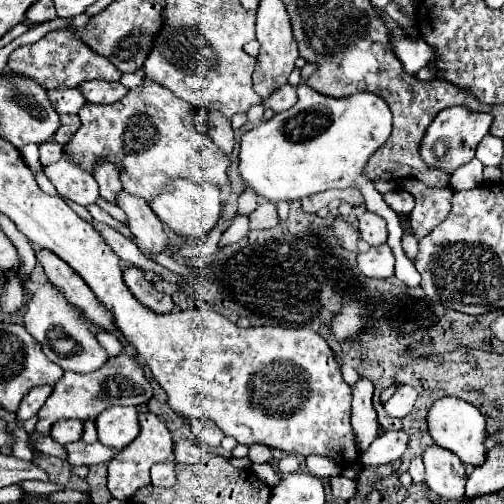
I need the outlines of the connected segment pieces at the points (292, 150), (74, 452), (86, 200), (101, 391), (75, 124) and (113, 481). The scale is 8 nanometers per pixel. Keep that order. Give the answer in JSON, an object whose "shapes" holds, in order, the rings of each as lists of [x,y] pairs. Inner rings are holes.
{"shapes":[[[[301,82],[297,86],[297,102],[289,110],[275,114],[271,120],[249,130],[241,138],[239,172],[241,172],[241,178],[245,180],[245,184],[253,186],[255,192],[259,196],[267,198],[269,202],[301,200],[305,196],[311,196],[311,194],[317,194],[317,192],[329,190],[329,188],[359,188],[361,194],[365,196],[367,210],[383,216],[387,222],[387,230],[389,230],[387,244],[391,246],[393,256],[395,256],[395,276],[401,282],[405,282],[407,286],[419,286],[421,276],[401,248],[403,228],[399,224],[399,216],[385,204],[383,196],[373,188],[373,182],[363,174],[363,168],[365,168],[369,156],[377,148],[381,148],[389,136],[391,136],[391,110],[381,96],[371,94],[371,92],[359,92],[359,94],[351,94],[351,96],[333,98],[333,96],[313,92],[313,88],[309,88],[307,84]]],[[[77,440],[73,444],[65,444],[63,446],[67,452],[67,462],[71,466],[91,466],[91,464],[101,464],[101,462],[109,462],[113,458],[113,450],[105,448],[101,442],[93,442],[93,444],[85,444],[83,440]]],[[[59,160],[55,164],[45,166],[45,176],[53,182],[57,194],[63,200],[71,200],[79,206],[93,204],[99,198],[97,182],[89,172],[83,172],[75,164],[67,160]]],[[[119,354],[115,358],[109,358],[101,368],[79,374],[79,372],[65,372],[63,378],[53,386],[53,394],[47,398],[45,406],[39,410],[39,422],[37,430],[41,434],[49,434],[51,426],[61,418],[97,418],[105,408],[123,404],[123,406],[145,406],[149,398],[153,396],[151,380],[145,376],[141,364],[127,354]]],[[[61,114],[59,120],[61,120],[61,126],[59,126],[59,130],[53,134],[53,140],[57,140],[59,144],[67,144],[69,138],[71,138],[71,136],[77,132],[77,128],[81,126],[81,122],[79,122],[79,116],[71,116],[71,114]]],[[[139,412],[139,436],[125,446],[109,464],[107,464],[107,488],[113,498],[129,500],[139,488],[149,484],[149,468],[155,462],[173,460],[173,440],[167,426],[151,412]]]]}

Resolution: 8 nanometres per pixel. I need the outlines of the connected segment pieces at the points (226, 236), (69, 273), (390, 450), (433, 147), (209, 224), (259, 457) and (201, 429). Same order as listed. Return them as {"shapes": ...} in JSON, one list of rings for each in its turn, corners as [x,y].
{"shapes":[[[[237,216],[235,220],[233,220],[233,224],[221,234],[221,238],[219,238],[219,244],[217,244],[217,250],[219,248],[225,248],[225,246],[231,246],[231,244],[235,244],[235,242],[239,242],[247,232],[249,232],[249,218],[247,216]]],[[[37,248],[35,256],[37,256],[37,262],[43,266],[47,278],[53,280],[53,284],[57,284],[65,292],[65,296],[69,296],[71,304],[77,304],[77,308],[85,312],[87,320],[95,322],[97,326],[117,336],[117,332],[113,332],[113,326],[109,324],[109,312],[93,304],[93,292],[89,292],[89,286],[83,284],[81,276],[67,262],[63,262],[59,256],[55,256],[45,248]]],[[[385,432],[381,438],[375,438],[367,452],[361,454],[363,466],[379,466],[399,460],[407,450],[407,434],[405,432]]],[[[451,106],[441,110],[431,126],[427,128],[427,134],[423,138],[423,148],[421,148],[421,158],[425,164],[435,166],[435,168],[445,168],[447,172],[455,172],[459,166],[467,164],[483,140],[483,136],[489,132],[489,126],[493,122],[491,114],[485,112],[471,112],[469,108],[463,106]]],[[[171,180],[157,196],[151,200],[151,210],[157,214],[157,218],[179,238],[191,244],[199,244],[207,238],[207,234],[215,228],[221,212],[221,200],[219,200],[219,188],[213,184],[195,184],[189,180]]],[[[251,444],[249,446],[249,458],[251,458],[251,462],[269,462],[271,450],[263,444]]],[[[191,420],[189,424],[199,442],[205,442],[209,448],[219,448],[223,440],[223,432],[215,424],[209,424],[209,420]]]]}

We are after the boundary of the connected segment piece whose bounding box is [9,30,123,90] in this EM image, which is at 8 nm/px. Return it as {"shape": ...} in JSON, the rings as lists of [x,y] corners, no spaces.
{"shape":[[[67,30],[47,32],[39,42],[15,48],[9,56],[9,68],[37,78],[37,82],[45,90],[51,90],[57,86],[75,88],[85,80],[97,80],[97,78],[107,80],[107,82],[117,82],[123,76],[123,72],[119,72],[103,56],[95,56],[95,52],[91,48],[85,48],[85,44],[81,44],[81,40],[77,40],[75,32],[67,32]]]}

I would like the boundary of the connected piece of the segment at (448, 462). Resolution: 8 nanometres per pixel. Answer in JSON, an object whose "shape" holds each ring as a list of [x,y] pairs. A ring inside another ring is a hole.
{"shape":[[[433,444],[423,452],[423,462],[427,470],[425,484],[431,492],[435,492],[441,498],[453,498],[453,500],[465,496],[467,474],[457,456]]]}

